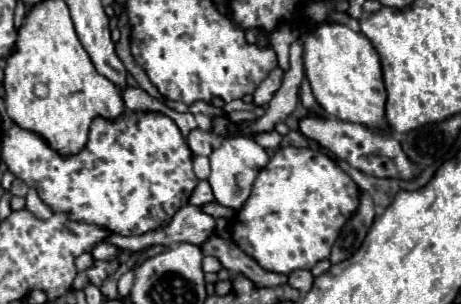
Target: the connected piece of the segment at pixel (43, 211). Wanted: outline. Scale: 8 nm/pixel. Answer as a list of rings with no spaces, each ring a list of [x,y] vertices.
[[[30,188],[28,190],[28,196],[26,196],[26,208],[30,210],[30,212],[34,212],[38,218],[42,218],[42,220],[48,220],[54,212],[52,212],[52,208],[50,206],[46,206],[44,202],[42,202],[42,198],[38,196],[38,190],[36,188]]]

